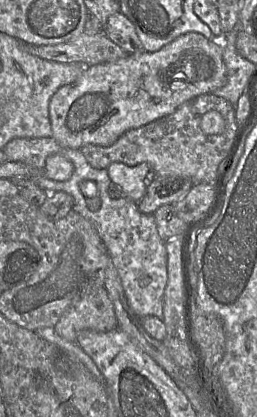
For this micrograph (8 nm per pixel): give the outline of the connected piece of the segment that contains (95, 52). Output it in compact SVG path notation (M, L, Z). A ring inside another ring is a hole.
M83 32L75 39L56 45L25 44L25 49L40 58L57 62L81 62L86 65L114 62L128 53L103 32Z

